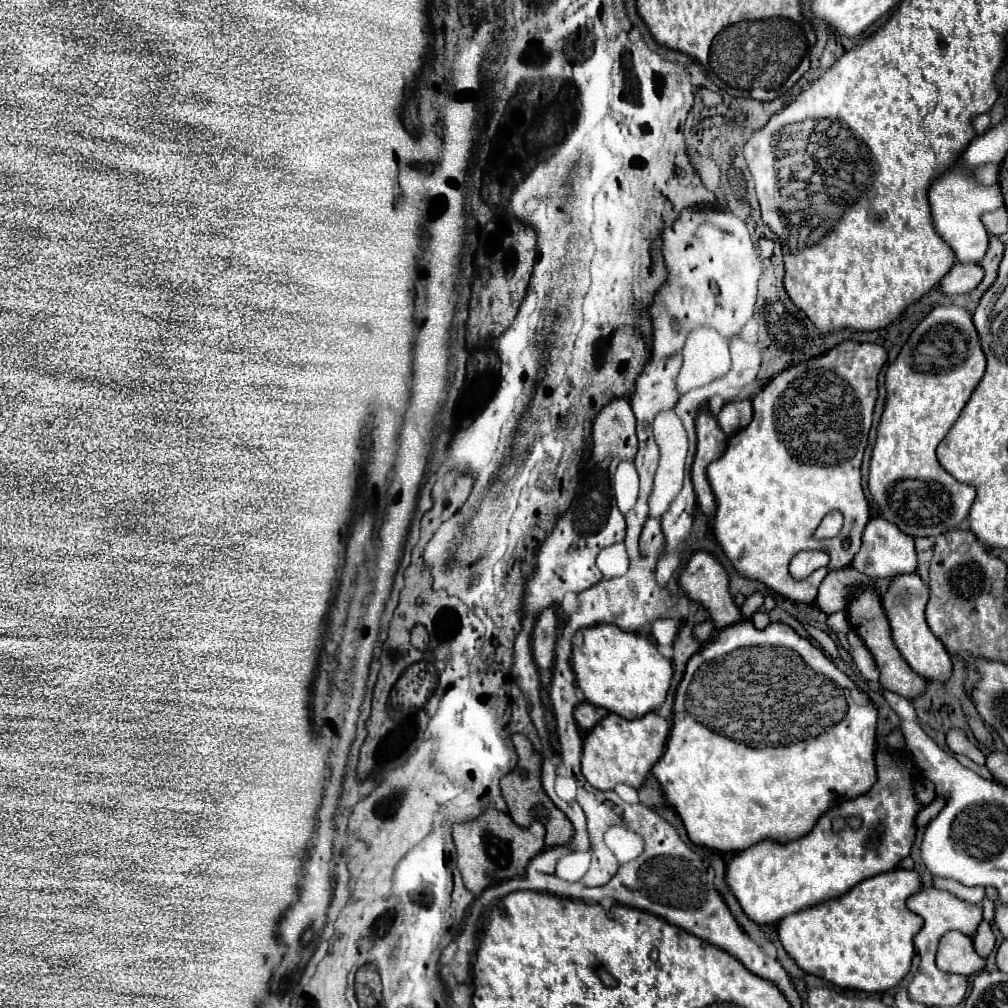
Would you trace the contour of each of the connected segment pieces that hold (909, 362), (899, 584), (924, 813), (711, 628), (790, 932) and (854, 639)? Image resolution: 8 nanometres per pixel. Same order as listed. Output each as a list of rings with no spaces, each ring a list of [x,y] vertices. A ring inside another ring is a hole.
[[[937,306],[933,308],[919,326],[911,332],[907,344],[901,348],[897,360],[887,368],[885,388],[887,400],[877,428],[877,440],[871,456],[869,468],[869,492],[881,508],[881,516],[897,524],[905,534],[917,536],[939,536],[949,528],[959,526],[971,510],[975,500],[975,488],[957,482],[937,460],[937,444],[951,430],[967,400],[971,398],[975,386],[985,374],[985,354],[979,344],[979,334],[975,330],[971,314],[963,306]]]
[[[901,574],[893,578],[891,590],[883,598],[883,610],[885,610],[885,616],[889,618],[893,640],[899,652],[903,654],[903,658],[907,660],[907,664],[927,680],[947,682],[953,672],[953,662],[945,646],[927,626],[927,620],[925,620],[927,600],[929,600],[929,586],[917,574]]]
[[[935,796],[935,800],[933,800],[931,804],[927,804],[927,806],[919,812],[919,816],[917,816],[917,828],[925,826],[933,816],[937,816],[937,814],[939,814],[939,810],[941,810],[943,806],[945,806],[943,798],[937,798],[937,796]]]
[[[707,620],[707,622],[703,622],[703,624],[699,624],[697,628],[695,628],[695,636],[701,640],[701,642],[705,642],[705,640],[709,640],[709,638],[713,638],[713,634],[715,634],[715,624],[711,622],[711,620]]]
[[[897,868],[893,872],[883,872],[867,878],[853,886],[839,898],[825,900],[815,908],[815,918],[805,918],[805,910],[789,914],[779,922],[779,940],[787,954],[797,962],[807,974],[829,980],[841,989],[863,990],[863,992],[883,992],[897,986],[911,968],[915,954],[913,938],[923,926],[923,918],[907,908],[907,898],[917,894],[923,882],[915,870]]]
[[[851,632],[847,638],[849,638],[849,648],[851,648],[851,658],[857,664],[859,672],[867,680],[879,680],[879,668],[875,664],[875,658],[867,650],[867,646],[863,646],[865,642],[859,638],[859,634],[857,632]]]

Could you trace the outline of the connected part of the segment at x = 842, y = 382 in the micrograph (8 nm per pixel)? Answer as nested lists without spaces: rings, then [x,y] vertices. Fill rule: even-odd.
[[[843,342],[843,344],[837,344],[835,348],[831,348],[829,352],[821,354],[819,358],[811,358],[811,362],[803,362],[799,366],[791,366],[787,368],[785,372],[777,374],[767,386],[763,386],[757,396],[751,400],[753,402],[753,422],[737,432],[735,436],[729,438],[727,442],[727,450],[725,454],[711,462],[711,466],[707,468],[707,478],[709,478],[709,484],[713,488],[713,494],[717,498],[717,514],[713,518],[713,532],[715,532],[715,538],[717,542],[721,544],[723,552],[727,554],[727,558],[731,560],[731,564],[741,572],[741,576],[745,578],[751,578],[751,580],[759,580],[761,584],[765,584],[769,590],[793,600],[793,602],[815,602],[817,598],[817,590],[825,578],[825,574],[811,574],[807,576],[805,580],[795,580],[791,574],[789,574],[789,562],[791,558],[799,552],[799,550],[821,550],[821,552],[827,552],[831,562],[827,566],[827,572],[833,570],[833,568],[845,568],[851,564],[853,556],[857,554],[857,550],[861,548],[861,534],[867,526],[867,522],[871,520],[871,512],[869,512],[869,502],[863,494],[863,486],[861,486],[861,460],[863,460],[863,452],[865,452],[865,446],[867,446],[867,436],[869,436],[869,430],[871,430],[871,420],[873,420],[873,406],[875,406],[875,400],[877,400],[877,376],[879,376],[879,370],[883,368],[887,360],[887,350],[879,344],[859,344],[859,342]],[[831,510],[839,510],[845,518],[845,524],[841,528],[841,532],[831,538],[831,540],[815,540],[813,538],[813,532],[815,528],[819,526],[819,522],[825,518],[827,512]]]

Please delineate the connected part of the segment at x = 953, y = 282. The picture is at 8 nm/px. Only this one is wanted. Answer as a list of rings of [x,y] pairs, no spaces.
[[[955,264],[953,270],[941,280],[941,290],[943,294],[965,294],[971,292],[981,280],[985,272],[979,264]]]

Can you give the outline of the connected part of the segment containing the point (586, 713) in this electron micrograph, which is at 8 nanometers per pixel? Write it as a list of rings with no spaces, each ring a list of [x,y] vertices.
[[[583,702],[583,704],[579,704],[579,706],[575,708],[575,720],[579,722],[579,726],[581,726],[583,730],[595,728],[607,714],[609,714],[609,710],[599,708],[599,706],[593,706],[593,704],[589,704],[589,702]]]

